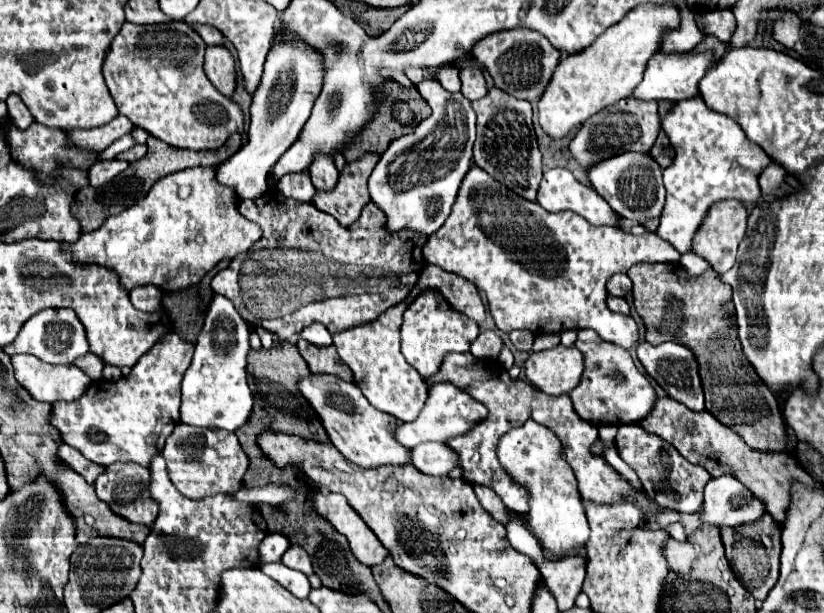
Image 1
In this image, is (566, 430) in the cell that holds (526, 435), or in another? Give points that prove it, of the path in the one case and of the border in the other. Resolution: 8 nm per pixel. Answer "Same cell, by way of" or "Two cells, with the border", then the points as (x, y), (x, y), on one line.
Two cells, with the border (507, 433), (513, 428), (522, 427), (529, 420), (534, 420), (536, 423), (548, 427), (552, 433), (558, 436), (563, 451)

